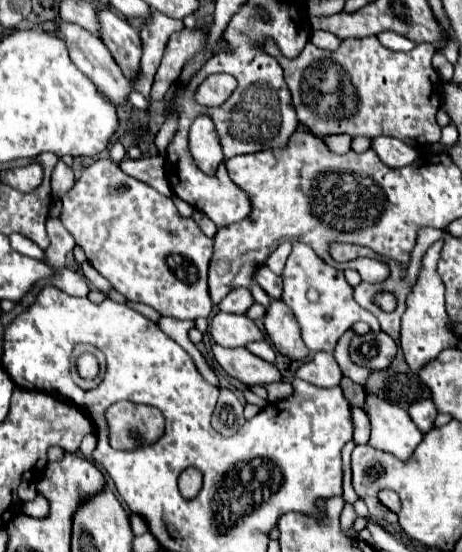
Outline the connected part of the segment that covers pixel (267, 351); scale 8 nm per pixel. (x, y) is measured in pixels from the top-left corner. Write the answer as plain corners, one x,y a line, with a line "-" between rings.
251,343
251,347
249,347
249,351
253,353
253,355
257,355
257,357
261,357
261,359
265,359
265,361
271,361
271,363
275,363
275,349
271,347
271,343

